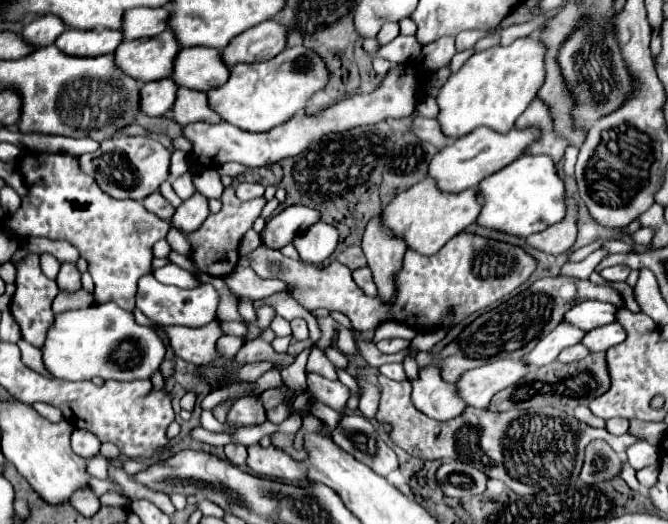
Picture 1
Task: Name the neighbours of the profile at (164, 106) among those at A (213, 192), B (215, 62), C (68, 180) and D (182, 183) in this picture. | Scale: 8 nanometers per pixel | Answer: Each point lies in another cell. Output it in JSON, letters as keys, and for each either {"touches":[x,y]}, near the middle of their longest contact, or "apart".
{"A":"apart","B":{"touches":[175,82]},"C":"apart","D":"apart"}

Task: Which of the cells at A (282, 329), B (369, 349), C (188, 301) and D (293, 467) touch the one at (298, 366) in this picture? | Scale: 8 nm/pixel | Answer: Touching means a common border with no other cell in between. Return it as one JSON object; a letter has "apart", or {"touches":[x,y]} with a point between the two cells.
{"A":"apart","B":"apart","C":"apart","D":"apart"}

